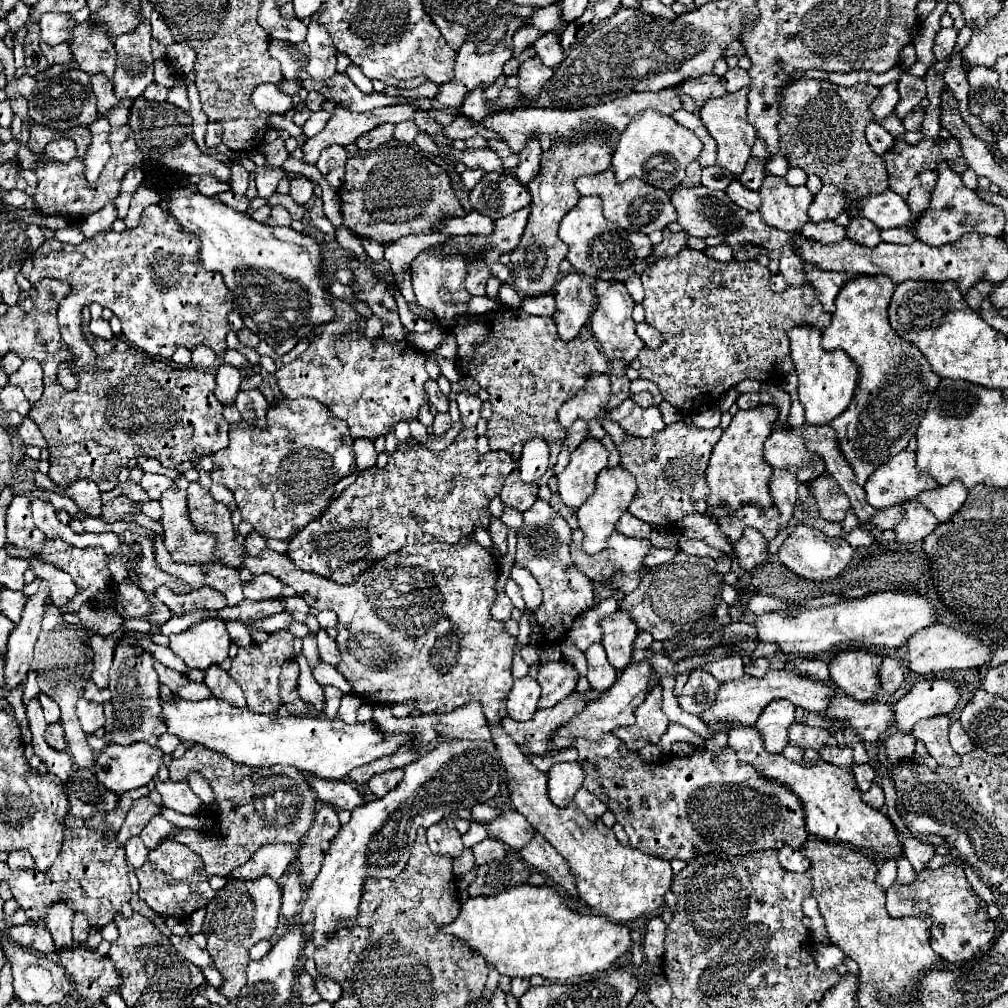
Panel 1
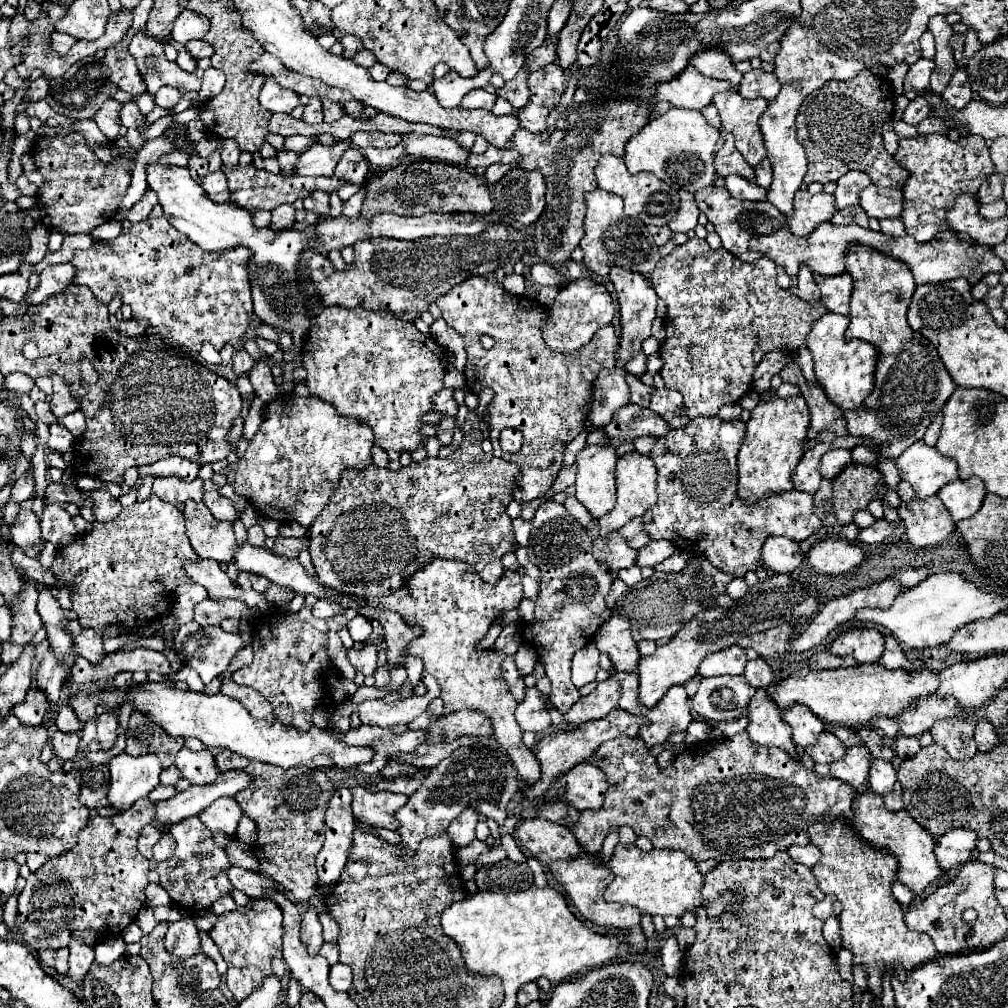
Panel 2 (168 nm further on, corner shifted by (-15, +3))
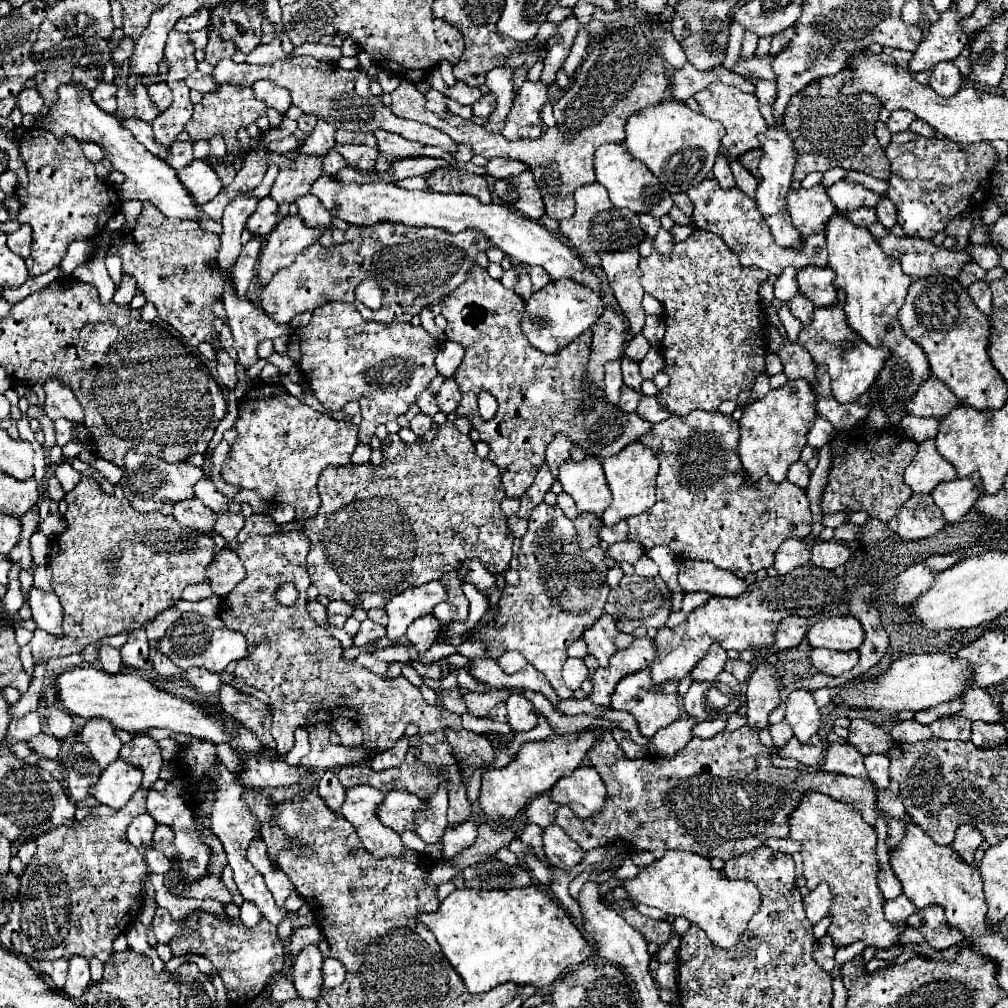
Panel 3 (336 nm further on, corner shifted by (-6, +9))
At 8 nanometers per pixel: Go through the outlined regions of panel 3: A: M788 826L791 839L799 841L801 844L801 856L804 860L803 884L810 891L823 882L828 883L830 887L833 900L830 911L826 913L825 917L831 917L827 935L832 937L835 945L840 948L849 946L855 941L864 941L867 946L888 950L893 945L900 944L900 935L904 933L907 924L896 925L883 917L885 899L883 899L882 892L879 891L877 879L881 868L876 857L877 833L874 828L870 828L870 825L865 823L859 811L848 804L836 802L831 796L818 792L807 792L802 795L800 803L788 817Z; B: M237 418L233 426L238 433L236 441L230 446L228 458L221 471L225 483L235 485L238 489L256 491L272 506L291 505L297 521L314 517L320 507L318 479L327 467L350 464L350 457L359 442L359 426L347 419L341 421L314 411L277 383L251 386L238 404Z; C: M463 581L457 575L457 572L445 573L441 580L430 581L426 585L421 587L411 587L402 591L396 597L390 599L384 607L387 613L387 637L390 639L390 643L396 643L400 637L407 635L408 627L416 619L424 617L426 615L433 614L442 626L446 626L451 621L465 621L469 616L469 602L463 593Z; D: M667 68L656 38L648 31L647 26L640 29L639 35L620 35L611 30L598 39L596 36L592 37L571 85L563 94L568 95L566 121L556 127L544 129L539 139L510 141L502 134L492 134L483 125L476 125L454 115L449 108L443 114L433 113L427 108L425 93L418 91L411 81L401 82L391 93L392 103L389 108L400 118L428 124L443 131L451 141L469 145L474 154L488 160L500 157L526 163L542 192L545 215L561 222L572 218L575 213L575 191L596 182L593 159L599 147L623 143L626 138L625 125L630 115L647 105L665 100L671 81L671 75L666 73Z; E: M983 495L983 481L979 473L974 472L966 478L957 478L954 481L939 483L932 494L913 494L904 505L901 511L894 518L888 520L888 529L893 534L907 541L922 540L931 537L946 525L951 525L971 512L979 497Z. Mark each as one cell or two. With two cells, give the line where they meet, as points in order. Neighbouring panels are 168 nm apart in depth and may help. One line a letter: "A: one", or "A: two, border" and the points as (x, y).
A: one
B: one
C: two, border (442, 580), (446, 589), (446, 597), (444, 601), (440, 602), (433, 609), (433, 613)
D: one
E: two, border (931, 494), (931, 499), (937, 506), (946, 524)

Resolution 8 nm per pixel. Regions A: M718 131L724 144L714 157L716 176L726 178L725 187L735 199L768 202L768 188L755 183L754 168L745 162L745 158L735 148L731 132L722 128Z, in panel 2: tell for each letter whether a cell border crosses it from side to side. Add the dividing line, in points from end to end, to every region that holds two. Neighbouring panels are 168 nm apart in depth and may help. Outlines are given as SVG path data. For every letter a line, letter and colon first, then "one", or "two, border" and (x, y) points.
A: two, border (726, 178), (731, 174), (739, 174), (754, 180)

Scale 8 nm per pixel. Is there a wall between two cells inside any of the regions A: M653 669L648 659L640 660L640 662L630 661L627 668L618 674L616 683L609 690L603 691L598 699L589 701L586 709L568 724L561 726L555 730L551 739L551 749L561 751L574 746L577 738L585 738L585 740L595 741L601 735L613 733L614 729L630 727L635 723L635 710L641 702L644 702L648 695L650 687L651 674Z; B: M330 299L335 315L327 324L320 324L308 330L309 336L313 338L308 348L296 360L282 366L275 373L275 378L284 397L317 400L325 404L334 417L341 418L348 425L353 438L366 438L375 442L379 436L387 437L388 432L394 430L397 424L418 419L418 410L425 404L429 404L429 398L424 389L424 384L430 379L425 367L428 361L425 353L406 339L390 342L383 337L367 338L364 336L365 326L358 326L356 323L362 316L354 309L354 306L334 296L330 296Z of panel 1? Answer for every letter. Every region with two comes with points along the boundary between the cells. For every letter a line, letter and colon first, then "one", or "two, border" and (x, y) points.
A: one
B: one

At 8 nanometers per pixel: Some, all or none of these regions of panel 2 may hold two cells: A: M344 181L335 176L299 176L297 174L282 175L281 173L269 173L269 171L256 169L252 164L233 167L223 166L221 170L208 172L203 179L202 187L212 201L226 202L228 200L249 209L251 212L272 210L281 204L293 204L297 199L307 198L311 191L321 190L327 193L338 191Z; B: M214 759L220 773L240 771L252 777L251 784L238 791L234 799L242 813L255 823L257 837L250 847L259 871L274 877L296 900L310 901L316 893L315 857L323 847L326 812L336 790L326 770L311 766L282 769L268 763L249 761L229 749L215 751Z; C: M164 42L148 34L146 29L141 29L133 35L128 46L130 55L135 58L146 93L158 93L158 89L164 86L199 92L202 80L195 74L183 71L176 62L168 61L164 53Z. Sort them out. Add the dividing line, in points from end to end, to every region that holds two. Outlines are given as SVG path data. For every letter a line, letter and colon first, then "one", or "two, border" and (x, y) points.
A: two, border (221, 169), (227, 179), (227, 185), (231, 193), (230, 199)
B: one
C: one

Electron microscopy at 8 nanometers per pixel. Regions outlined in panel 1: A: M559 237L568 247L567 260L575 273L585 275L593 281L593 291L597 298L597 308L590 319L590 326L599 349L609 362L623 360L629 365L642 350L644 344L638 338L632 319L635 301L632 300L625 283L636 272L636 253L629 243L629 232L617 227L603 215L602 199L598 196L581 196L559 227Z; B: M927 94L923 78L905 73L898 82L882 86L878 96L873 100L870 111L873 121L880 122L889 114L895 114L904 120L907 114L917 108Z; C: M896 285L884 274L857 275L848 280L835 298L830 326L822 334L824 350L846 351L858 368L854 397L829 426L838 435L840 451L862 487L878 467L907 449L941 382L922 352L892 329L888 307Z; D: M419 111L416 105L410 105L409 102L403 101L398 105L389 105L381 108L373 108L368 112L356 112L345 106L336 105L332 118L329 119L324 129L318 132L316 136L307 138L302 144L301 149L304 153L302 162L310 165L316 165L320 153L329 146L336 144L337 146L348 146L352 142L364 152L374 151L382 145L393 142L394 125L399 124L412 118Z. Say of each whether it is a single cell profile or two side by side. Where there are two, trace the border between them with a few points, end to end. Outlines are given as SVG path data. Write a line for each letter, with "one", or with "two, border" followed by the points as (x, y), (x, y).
A: two, border (592, 280), (595, 278), (616, 279), (623, 282)
B: two, border (897, 82), (898, 101), (895, 104), (893, 113)
C: one
D: two, border (393, 125), (388, 122), (380, 123), (360, 135), (355, 141)

